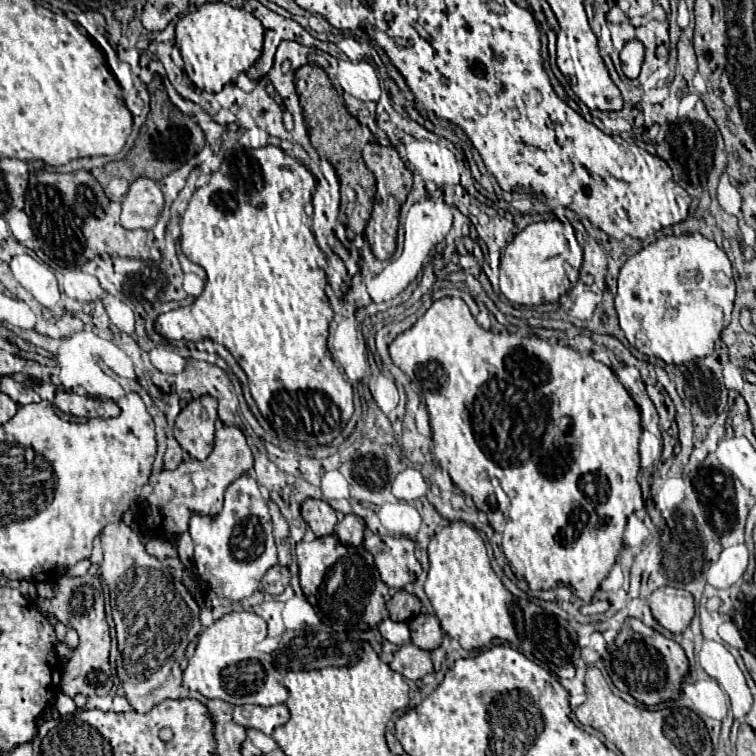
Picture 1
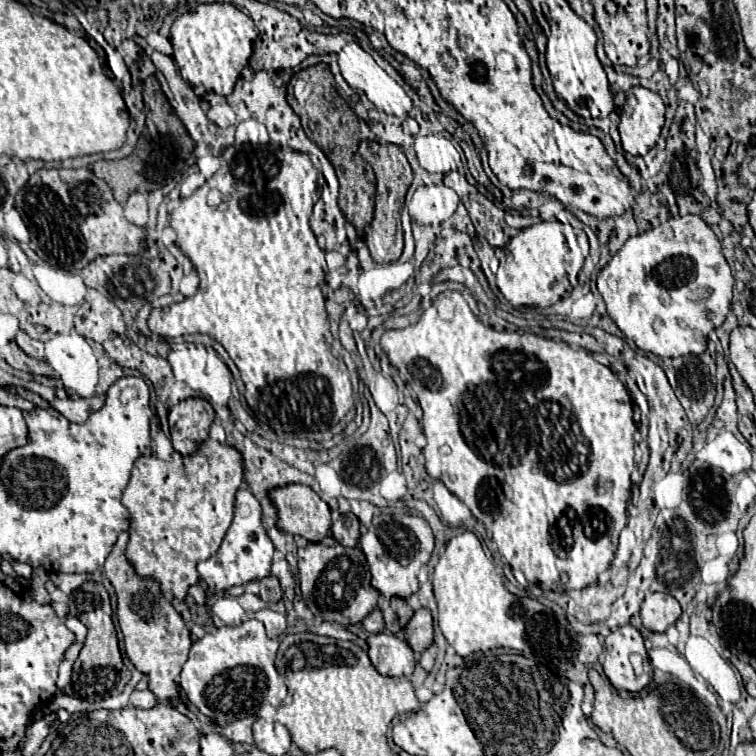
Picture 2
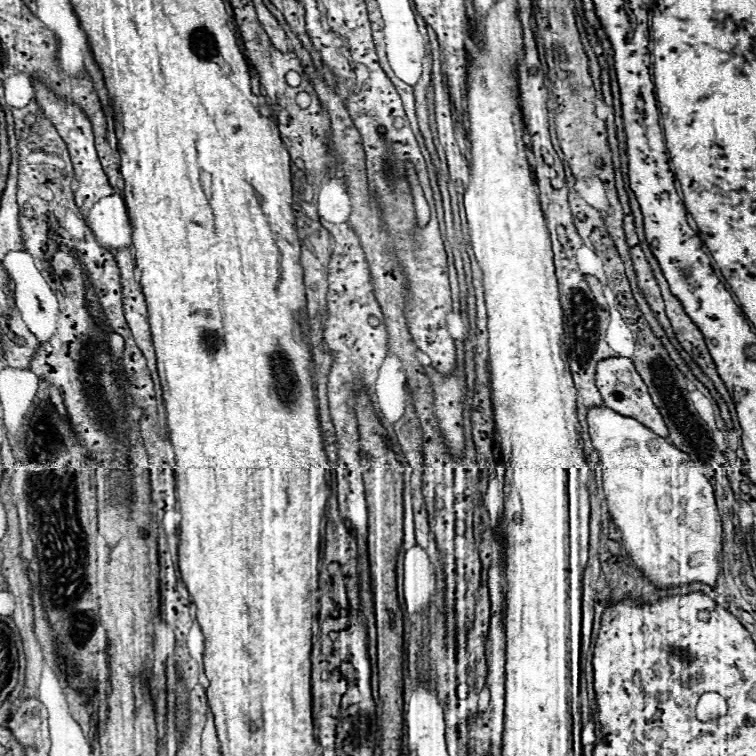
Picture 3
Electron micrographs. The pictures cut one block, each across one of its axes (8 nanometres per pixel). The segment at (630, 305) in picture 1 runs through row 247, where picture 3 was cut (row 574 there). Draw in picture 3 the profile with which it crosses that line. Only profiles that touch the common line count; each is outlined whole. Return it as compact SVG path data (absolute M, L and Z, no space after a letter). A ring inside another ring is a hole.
M606 406L588 408L586 420L592 444L600 454L606 502L612 520L622 532L624 548L630 554L632 562L658 588L690 582L704 582L714 586L720 572L718 554L722 552L722 520L714 502L714 488L710 486L710 482L682 450L678 450L666 438L656 436L640 422L620 416Z

